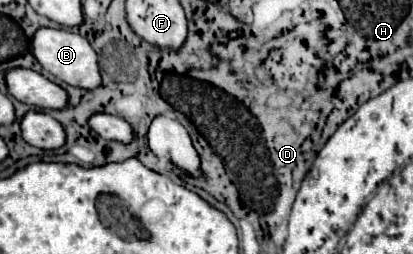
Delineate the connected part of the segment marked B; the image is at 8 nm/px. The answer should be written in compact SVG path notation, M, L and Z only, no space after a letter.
M42 27L36 31L34 41L32 41L32 53L38 59L38 63L52 73L56 79L72 85L72 87L80 87L80 89L96 89L102 83L100 77L100 69L98 69L98 59L96 59L96 51L90 47L90 43L72 31L66 29L48 29Z

